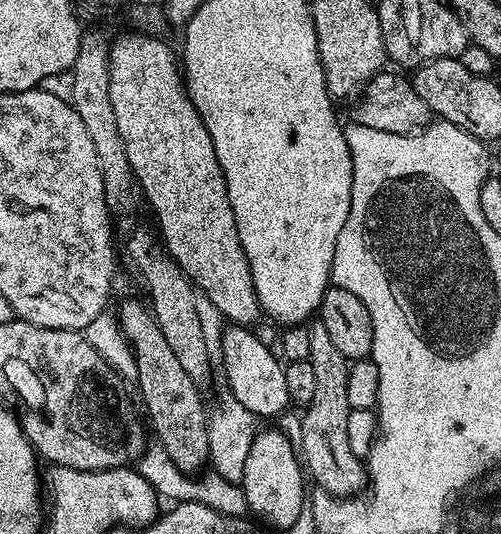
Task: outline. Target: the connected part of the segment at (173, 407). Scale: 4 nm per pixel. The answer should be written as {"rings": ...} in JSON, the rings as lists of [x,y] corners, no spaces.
{"rings":[[[123,301],[117,308],[119,327],[132,353],[135,354],[135,372],[139,389],[143,392],[143,401],[159,436],[158,444],[167,452],[169,459],[177,463],[183,473],[198,474],[208,464],[209,420],[208,406],[203,406],[203,397],[199,394],[200,386],[192,377],[185,375],[185,367],[177,355],[173,355],[165,335],[161,335],[161,327],[155,322],[155,316],[143,304],[137,301]]]}

